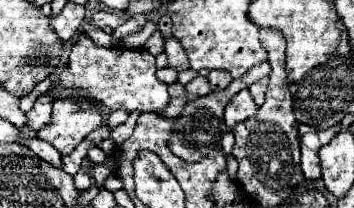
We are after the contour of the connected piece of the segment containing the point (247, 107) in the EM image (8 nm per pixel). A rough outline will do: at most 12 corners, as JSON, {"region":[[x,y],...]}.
{"region":[[249,89],[227,103],[225,123],[229,127],[253,117],[257,105]]}

